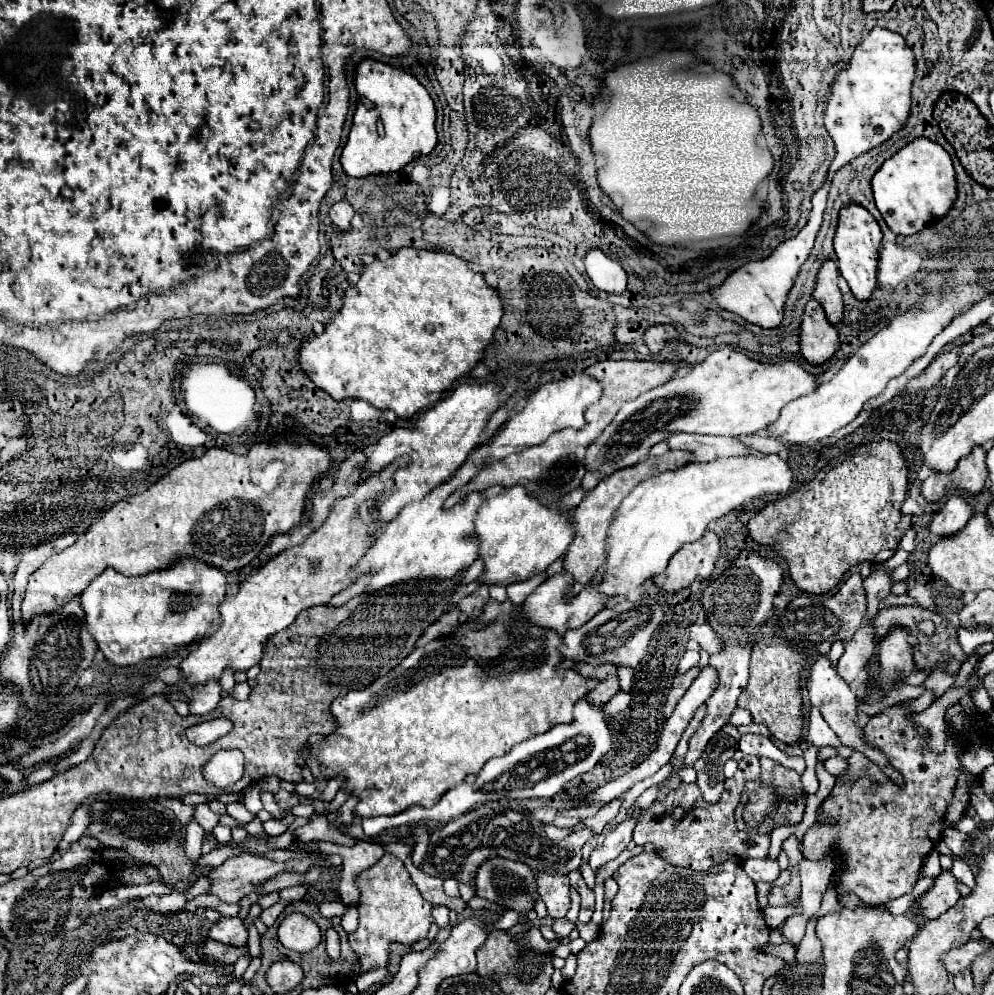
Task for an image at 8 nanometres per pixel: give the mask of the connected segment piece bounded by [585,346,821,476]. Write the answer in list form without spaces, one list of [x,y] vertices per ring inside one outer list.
[[[723,346],[711,352],[701,364],[695,364],[685,376],[673,378],[627,402],[605,432],[589,444],[585,468],[609,476],[619,468],[643,462],[653,444],[675,432],[711,436],[755,434],[773,424],[785,404],[799,396],[809,396],[819,384],[821,374],[807,372],[797,360],[759,362]]]

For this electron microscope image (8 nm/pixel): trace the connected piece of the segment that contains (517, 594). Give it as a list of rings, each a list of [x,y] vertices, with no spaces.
[[[541,572],[541,574],[537,574],[537,576],[533,576],[531,580],[525,580],[525,582],[515,582],[515,584],[509,584],[507,586],[507,594],[509,594],[509,600],[513,602],[513,604],[523,604],[523,600],[539,586],[539,584],[543,584],[547,580],[547,574],[545,572]]]

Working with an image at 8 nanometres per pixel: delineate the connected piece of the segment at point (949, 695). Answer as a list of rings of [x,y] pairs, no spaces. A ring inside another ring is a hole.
[[[971,676],[967,680],[967,684],[945,690],[945,694],[941,698],[937,698],[927,710],[923,710],[923,712],[913,716],[913,720],[917,720],[923,728],[929,730],[931,738],[927,744],[934,752],[943,752],[945,750],[945,730],[947,730],[945,712],[953,704],[959,704],[959,700],[963,696],[967,696],[969,692],[971,692]]]

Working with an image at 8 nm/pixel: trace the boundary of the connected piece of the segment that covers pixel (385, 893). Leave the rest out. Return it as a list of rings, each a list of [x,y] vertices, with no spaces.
[[[385,854],[383,858],[379,858],[377,864],[357,874],[355,884],[361,892],[357,902],[359,928],[349,934],[349,944],[359,954],[359,972],[367,972],[373,966],[387,966],[387,948],[391,942],[417,944],[427,938],[427,930],[433,922],[431,902],[427,902],[419,894],[401,858]]]

